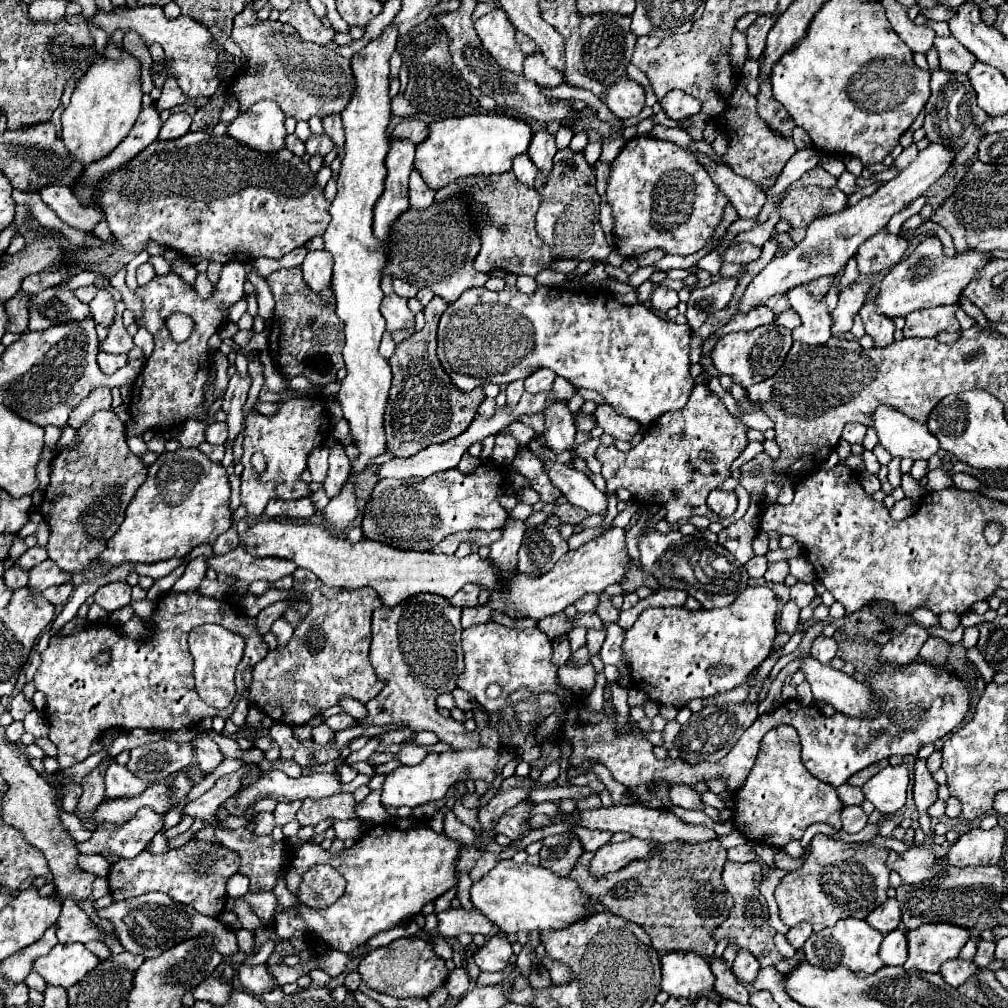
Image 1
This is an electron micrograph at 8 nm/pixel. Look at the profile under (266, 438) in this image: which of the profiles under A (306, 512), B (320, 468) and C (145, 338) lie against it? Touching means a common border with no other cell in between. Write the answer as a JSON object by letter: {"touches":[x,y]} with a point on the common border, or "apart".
{"A":{"touches":[284,499]},"B":{"touches":[310,452]},"C":"apart"}

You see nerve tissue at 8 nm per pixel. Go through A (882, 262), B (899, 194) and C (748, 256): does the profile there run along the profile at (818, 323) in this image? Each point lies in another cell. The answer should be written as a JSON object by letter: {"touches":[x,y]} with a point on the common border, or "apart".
{"A":"apart","B":{"touches":[796,286]},"C":"apart"}

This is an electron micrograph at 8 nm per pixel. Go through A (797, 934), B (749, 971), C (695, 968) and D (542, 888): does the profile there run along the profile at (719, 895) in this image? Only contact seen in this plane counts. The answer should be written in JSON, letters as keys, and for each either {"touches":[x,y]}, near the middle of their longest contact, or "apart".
{"A":"apart","B":"apart","C":{"touches":[687,951]},"D":{"touches":[580,888]}}

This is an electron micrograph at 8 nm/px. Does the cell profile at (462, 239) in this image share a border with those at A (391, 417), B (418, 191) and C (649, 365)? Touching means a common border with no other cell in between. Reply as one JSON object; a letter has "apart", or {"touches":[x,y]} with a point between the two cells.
{"A":{"touches":[441,298]},"B":{"touches":[421,209]},"C":{"touches":[462,293]}}

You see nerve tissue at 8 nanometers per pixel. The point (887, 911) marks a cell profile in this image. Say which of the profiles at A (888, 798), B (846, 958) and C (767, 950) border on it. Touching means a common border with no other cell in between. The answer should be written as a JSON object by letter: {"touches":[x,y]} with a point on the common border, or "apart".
{"A":"apart","B":{"touches":[874,927]},"C":"apart"}

